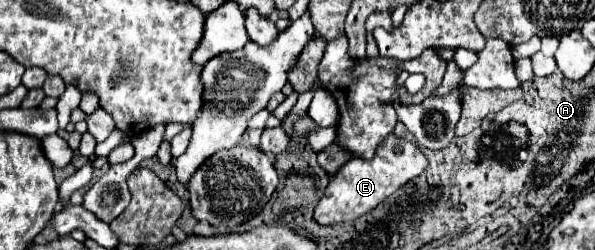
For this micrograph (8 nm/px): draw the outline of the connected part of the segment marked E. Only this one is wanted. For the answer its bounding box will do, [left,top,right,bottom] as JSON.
[314,135,426,225]

